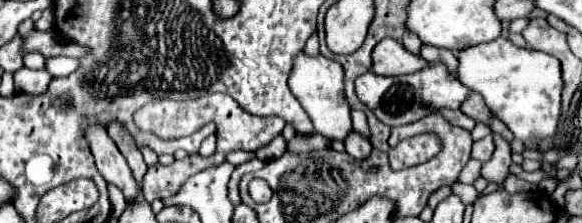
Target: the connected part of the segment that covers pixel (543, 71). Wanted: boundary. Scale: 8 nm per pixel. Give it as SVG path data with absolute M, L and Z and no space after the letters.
M495 38L489 44L475 44L457 54L457 78L469 90L485 98L493 116L503 120L515 138L547 138L557 128L561 114L561 66L557 58L531 48L517 48L507 38Z

